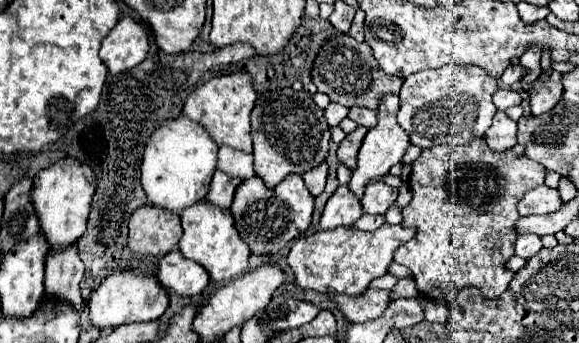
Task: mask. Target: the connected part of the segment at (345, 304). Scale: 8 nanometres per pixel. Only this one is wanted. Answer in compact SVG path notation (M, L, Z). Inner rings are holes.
M367 289L361 297L331 295L331 299L337 303L345 319L349 319L351 323L365 323L383 315L383 311L391 303L391 291Z

